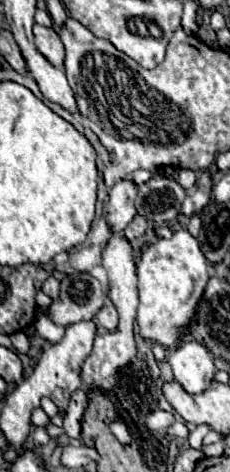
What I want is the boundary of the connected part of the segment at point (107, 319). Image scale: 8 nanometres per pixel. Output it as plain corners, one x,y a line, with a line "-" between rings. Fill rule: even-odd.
105,303
101,307
101,311
97,313
97,325
105,327
107,331
115,331
117,329
117,309
113,307
113,303

